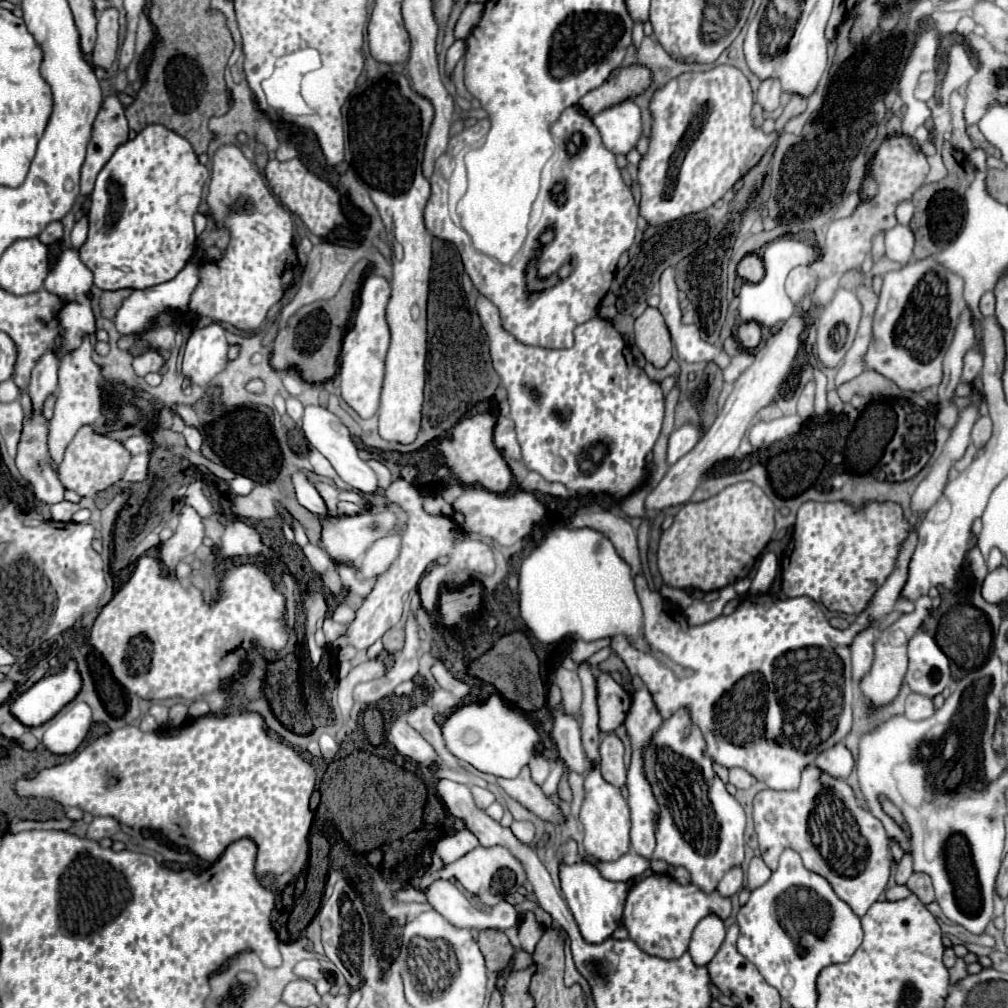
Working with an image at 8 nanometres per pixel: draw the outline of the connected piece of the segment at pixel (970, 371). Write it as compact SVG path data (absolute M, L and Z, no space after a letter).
M971 350L965 356L965 368L963 368L963 382L973 382L973 378L983 368L983 356L979 350Z

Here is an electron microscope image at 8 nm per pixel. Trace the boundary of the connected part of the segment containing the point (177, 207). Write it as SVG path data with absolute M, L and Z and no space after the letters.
M151 124L141 130L135 140L121 144L97 176L89 208L89 238L79 248L83 264L95 276L95 286L99 286L101 290L139 290L177 276L177 272L189 262L195 250L193 216L199 208L203 184L207 182L207 178L209 170L199 164L191 144L165 126Z

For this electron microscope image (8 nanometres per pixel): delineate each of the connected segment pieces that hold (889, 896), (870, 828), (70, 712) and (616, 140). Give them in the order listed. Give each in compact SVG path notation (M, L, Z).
M891 886L885 890L885 900L887 902L895 902L895 900L903 900L907 898L911 892L905 886Z
M807 766L803 770L801 784L797 790L777 792L777 790L767 788L755 796L753 822L755 822L761 858L771 870L777 868L777 860L779 860L781 852L785 848L793 848L803 858L805 868L809 868L811 872L817 872L819 876L825 876L825 880L829 880L833 892L837 892L837 896L841 900L845 900L859 918L865 916L869 906L873 902L877 902L879 896L883 896L883 890L889 880L889 870L891 870L891 862L887 858L889 842L887 842L881 822L857 806L853 790L847 786L845 780L831 778L829 774L821 772L815 766Z
M75 702L57 714L43 734L43 746L53 754L73 754L91 726L91 708L85 702Z
M625 100L599 112L593 118L593 124L599 128L603 144L613 154L627 154L637 146L637 140L643 134L641 110L633 100Z

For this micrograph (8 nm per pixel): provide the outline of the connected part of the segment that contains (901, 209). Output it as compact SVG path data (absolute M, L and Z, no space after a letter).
M905 200L897 206L897 220L899 220L899 224L909 224L911 218L913 218L913 204L911 204L911 200Z

